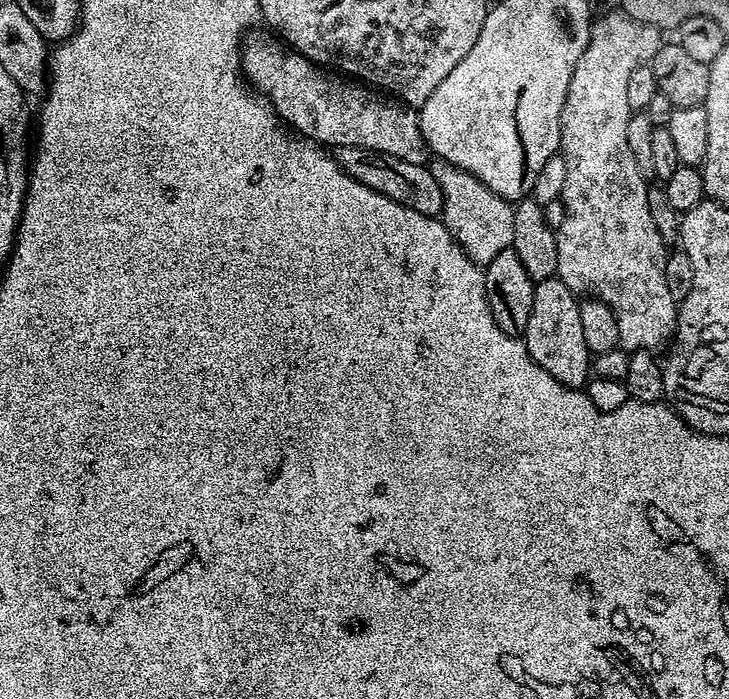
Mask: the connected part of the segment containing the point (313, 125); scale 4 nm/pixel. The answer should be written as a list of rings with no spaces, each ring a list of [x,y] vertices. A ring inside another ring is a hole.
[[[267,31],[264,32],[258,33],[257,36],[245,35],[240,49],[242,75],[245,81],[271,104],[285,124],[295,129],[299,135],[321,146],[332,144],[333,149],[354,146],[394,154],[394,158],[406,158],[406,162],[429,163],[428,143],[425,142],[420,129],[420,113],[417,109],[409,108],[407,104],[395,98],[385,98],[379,91],[363,83],[353,82],[335,71],[321,68],[313,60],[306,59],[301,52],[289,48],[283,40]]]

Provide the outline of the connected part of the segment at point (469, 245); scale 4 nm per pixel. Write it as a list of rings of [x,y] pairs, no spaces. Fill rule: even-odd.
[[[436,158],[428,164],[430,174],[438,178],[438,186],[442,186],[444,210],[442,219],[450,234],[460,243],[460,249],[481,266],[487,266],[502,250],[512,247],[514,238],[514,207],[509,201],[494,194],[474,174],[464,172],[450,162]]]

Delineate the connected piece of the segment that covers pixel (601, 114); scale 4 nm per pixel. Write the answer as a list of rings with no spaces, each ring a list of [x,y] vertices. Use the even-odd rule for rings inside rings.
[[[615,11],[593,19],[592,37],[586,50],[582,50],[582,58],[578,58],[574,66],[570,90],[566,90],[566,102],[562,106],[559,155],[566,162],[566,186],[562,197],[565,213],[560,227],[556,229],[556,276],[566,282],[572,292],[588,292],[584,294],[610,306],[614,318],[618,320],[618,334],[625,349],[657,350],[673,339],[678,302],[666,286],[669,253],[650,218],[647,202],[649,185],[644,184],[645,173],[626,142],[626,126],[634,113],[627,105],[626,84],[635,68],[659,50],[662,32],[654,24],[643,24],[633,16],[624,15],[623,11]]]

